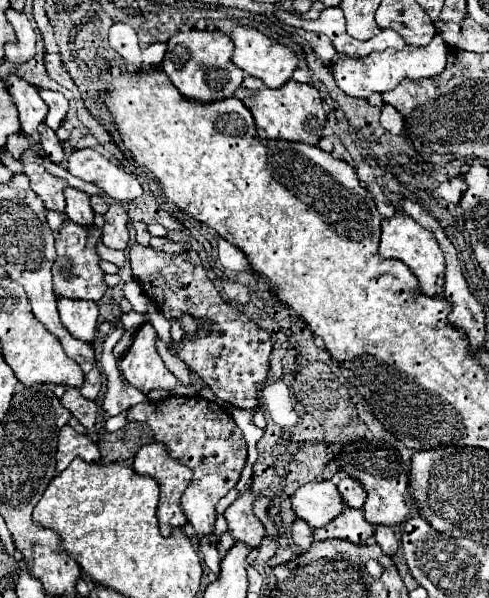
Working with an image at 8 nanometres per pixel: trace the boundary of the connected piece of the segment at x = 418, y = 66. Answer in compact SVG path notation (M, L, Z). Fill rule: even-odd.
M436 34L428 46L406 46L404 50L384 50L374 52L362 58L350 58L346 54L336 54L330 62L330 70L334 74L336 84L340 90L344 90L348 96L354 98L368 98L374 92L386 92L394 90L404 78L432 78L438 76L446 66L446 54L448 46L446 42Z

